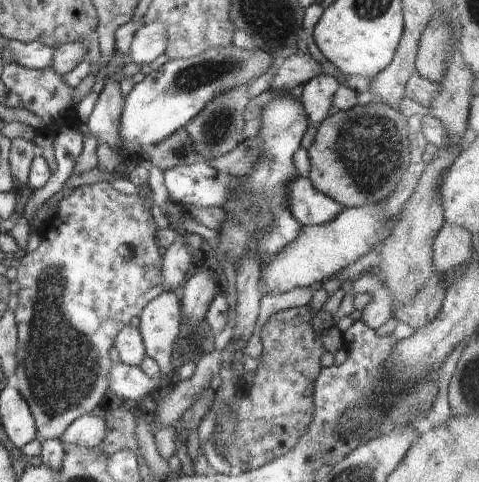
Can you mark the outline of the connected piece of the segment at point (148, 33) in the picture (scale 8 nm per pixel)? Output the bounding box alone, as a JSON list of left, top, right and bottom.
[130,22,168,65]

